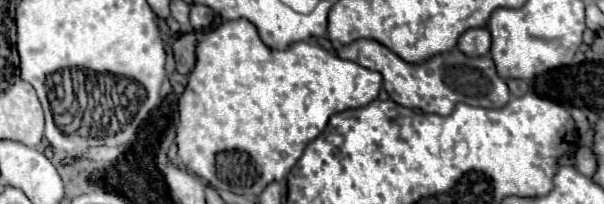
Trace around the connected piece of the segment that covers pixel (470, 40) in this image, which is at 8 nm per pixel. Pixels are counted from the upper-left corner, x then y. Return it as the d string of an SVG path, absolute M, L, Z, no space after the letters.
M472 28L458 38L456 48L466 56L486 56L490 52L490 42L490 32L486 28Z

